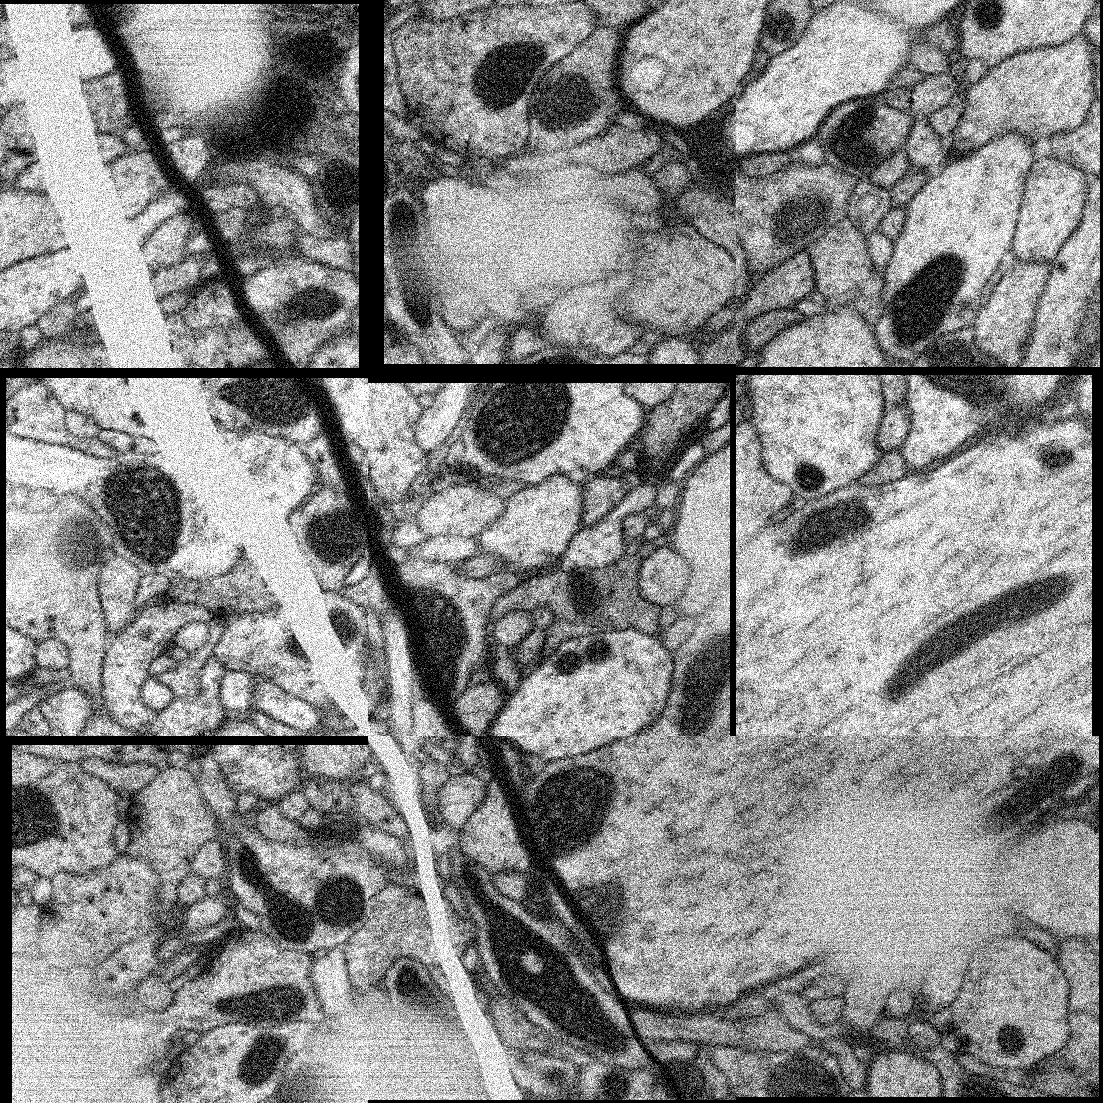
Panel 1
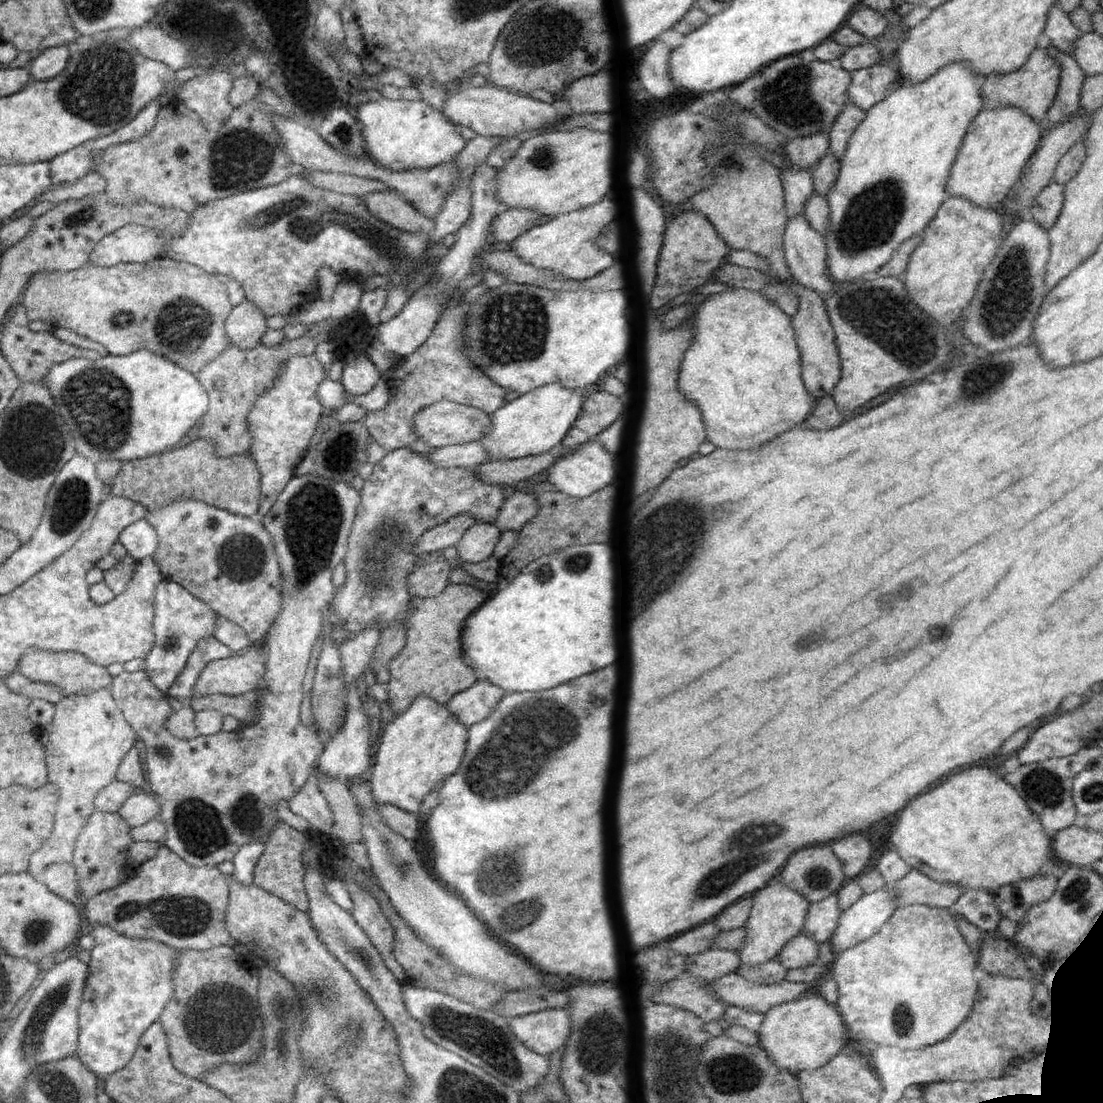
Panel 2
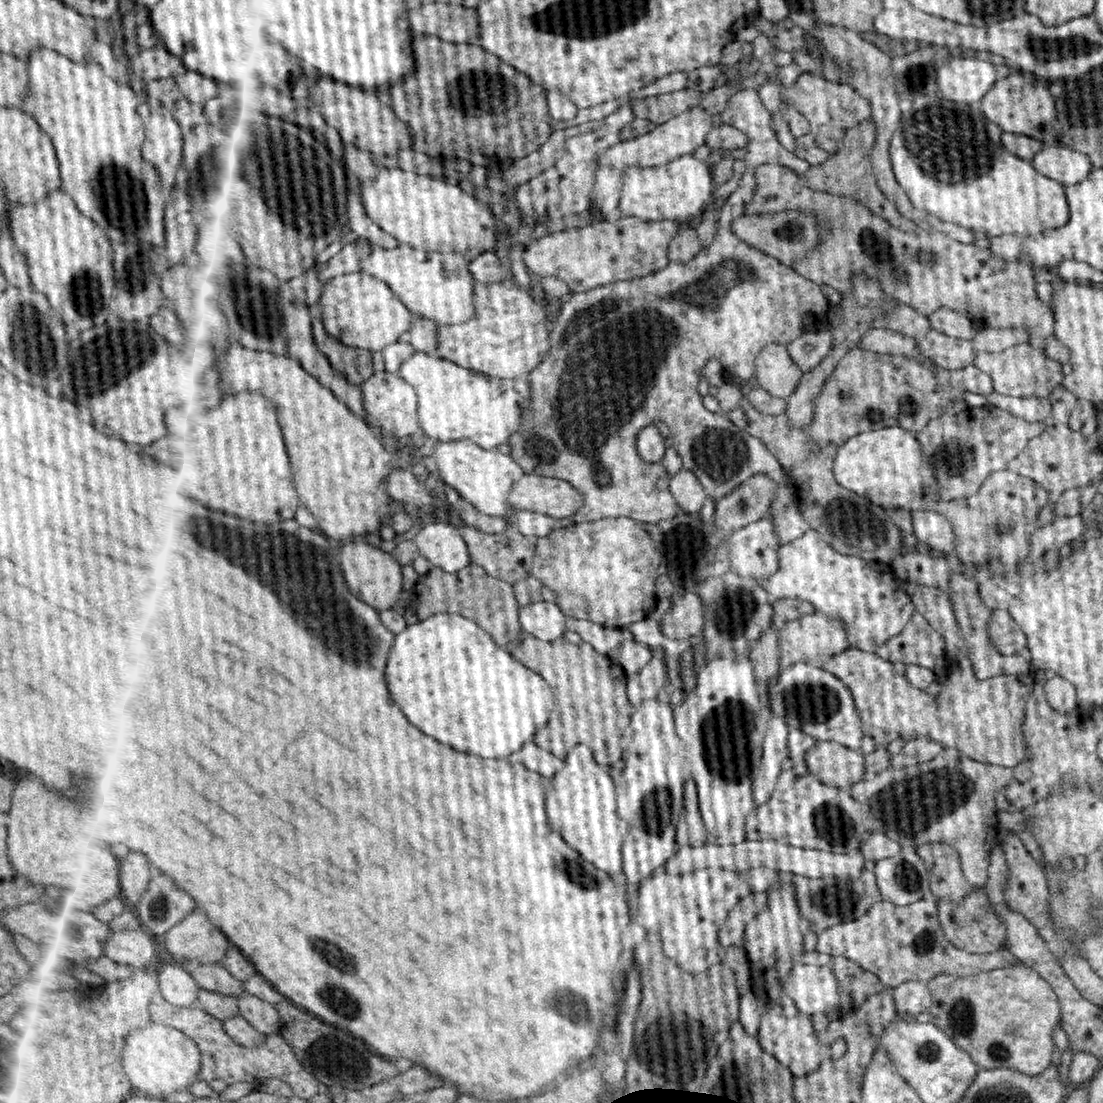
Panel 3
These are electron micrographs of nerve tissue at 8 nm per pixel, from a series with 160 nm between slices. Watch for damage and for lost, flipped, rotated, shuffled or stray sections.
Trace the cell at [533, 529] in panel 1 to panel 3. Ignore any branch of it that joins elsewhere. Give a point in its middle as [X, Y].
[484, 479]

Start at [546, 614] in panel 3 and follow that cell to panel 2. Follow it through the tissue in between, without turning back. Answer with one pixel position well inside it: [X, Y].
[481, 539]

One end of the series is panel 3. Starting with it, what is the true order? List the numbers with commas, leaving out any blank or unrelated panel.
3, 2, 1

